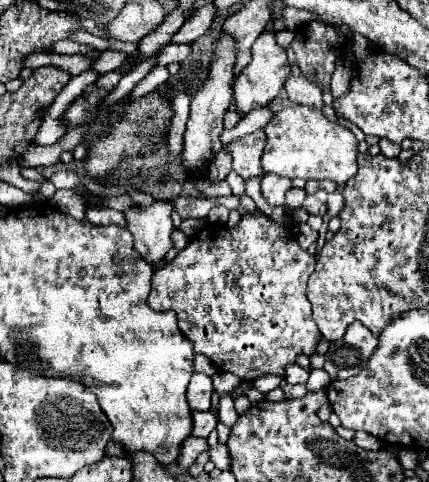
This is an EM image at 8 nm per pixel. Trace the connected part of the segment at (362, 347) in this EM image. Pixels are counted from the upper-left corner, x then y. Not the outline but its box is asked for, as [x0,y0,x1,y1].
[324,323,378,379]

